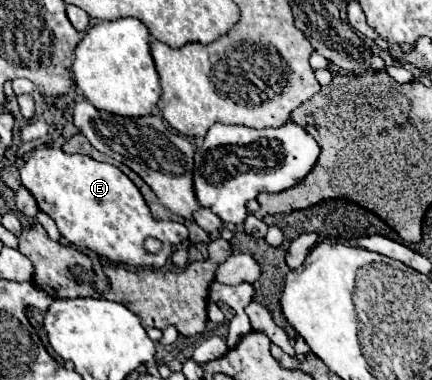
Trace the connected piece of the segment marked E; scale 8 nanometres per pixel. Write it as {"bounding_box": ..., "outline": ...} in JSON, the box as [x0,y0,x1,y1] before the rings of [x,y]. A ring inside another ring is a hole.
{"bounding_box":[21,146,189,268],"outline":[[[47,146],[37,148],[21,168],[21,182],[35,196],[39,210],[47,212],[55,220],[63,238],[67,238],[77,248],[89,248],[115,262],[125,262],[131,266],[145,266],[145,268],[161,268],[171,256],[173,246],[183,242],[189,234],[185,224],[153,218],[139,188],[117,166],[107,162],[97,162],[85,154],[67,154],[61,148],[47,148]],[[147,238],[161,240],[163,248],[157,254],[149,254],[143,246]]]}

